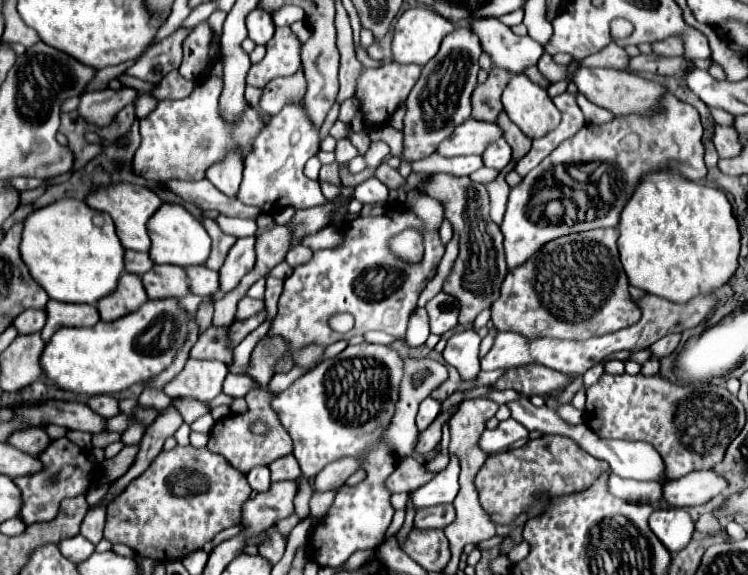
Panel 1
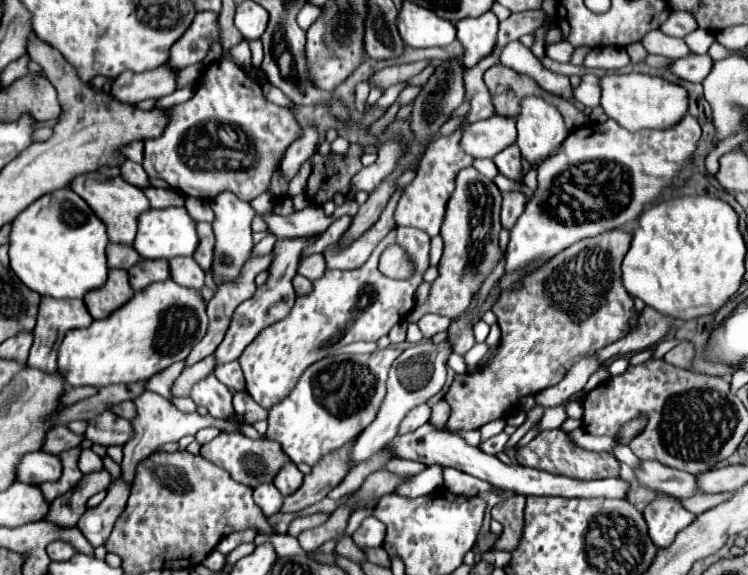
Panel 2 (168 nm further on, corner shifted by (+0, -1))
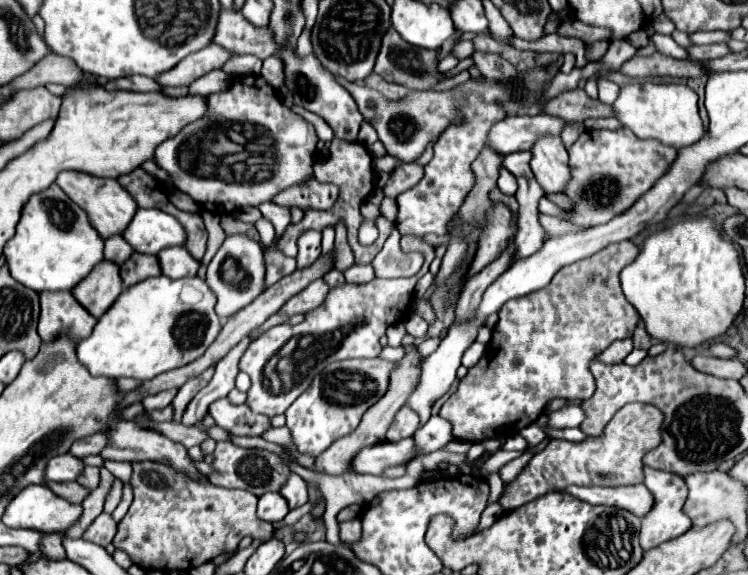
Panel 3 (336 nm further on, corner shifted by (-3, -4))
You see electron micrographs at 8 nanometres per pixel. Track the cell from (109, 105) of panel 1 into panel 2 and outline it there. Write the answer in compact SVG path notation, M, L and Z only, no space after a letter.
M157 67L143 73L125 71L113 81L111 95L125 103L139 103L143 99L159 99L177 89L177 73L171 67Z

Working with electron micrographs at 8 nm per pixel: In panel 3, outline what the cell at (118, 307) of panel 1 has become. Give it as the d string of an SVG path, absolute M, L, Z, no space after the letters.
M102 260L74 290L76 300L94 316L100 318L122 294L122 278L118 264Z

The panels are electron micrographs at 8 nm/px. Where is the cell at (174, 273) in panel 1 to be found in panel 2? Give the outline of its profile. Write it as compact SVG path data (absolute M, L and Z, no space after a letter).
M139 259L137 265L133 265L129 271L129 283L135 291L145 289L147 285L155 281L169 279L169 263L167 261L145 261Z

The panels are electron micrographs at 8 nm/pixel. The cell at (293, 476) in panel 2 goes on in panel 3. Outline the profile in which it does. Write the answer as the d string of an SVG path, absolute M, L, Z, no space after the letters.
M292 472L286 484L280 488L280 494L286 498L290 508L298 508L308 502L308 482Z

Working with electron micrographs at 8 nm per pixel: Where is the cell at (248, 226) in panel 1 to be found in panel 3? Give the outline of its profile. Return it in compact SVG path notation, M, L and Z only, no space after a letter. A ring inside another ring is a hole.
M230 234L224 238L222 246L218 248L216 256L212 258L212 262L208 264L208 274L206 274L206 284L210 286L210 290L216 294L218 304L216 304L216 314L220 316L220 320L226 320L228 316L232 316L234 312L238 312L240 308L248 306L266 286L264 286L264 256L262 256L262 246L258 242L254 242L252 238L248 238L246 234ZM226 258L234 258L236 264L244 270L244 278L238 284L230 284L222 278L220 274L220 266Z

